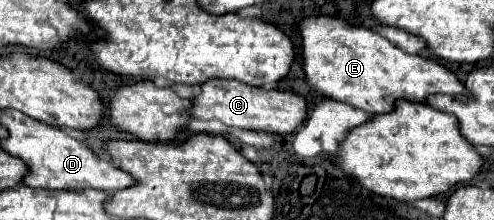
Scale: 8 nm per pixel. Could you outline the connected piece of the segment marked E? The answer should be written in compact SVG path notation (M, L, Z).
M304 17L298 23L302 35L302 63L306 83L320 95L348 103L370 115L392 111L396 99L424 103L432 93L460 95L466 93L464 85L452 71L433 59L410 55L390 43L386 37L372 33L366 27L348 25L338 17Z

